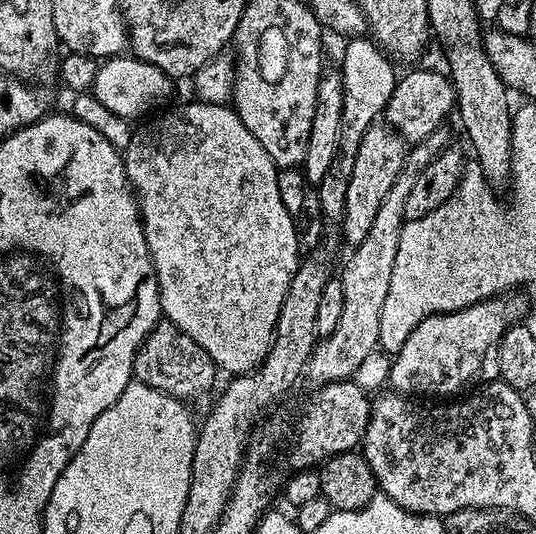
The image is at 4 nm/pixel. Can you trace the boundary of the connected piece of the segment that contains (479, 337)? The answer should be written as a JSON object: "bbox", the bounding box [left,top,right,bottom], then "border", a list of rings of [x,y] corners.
{"bbox":[388,298,518,398],"border":[[[509,298],[481,300],[477,304],[460,308],[457,312],[443,312],[423,318],[423,322],[419,322],[419,326],[411,330],[407,342],[403,342],[403,346],[392,357],[393,365],[389,368],[388,387],[394,392],[408,394],[413,398],[424,397],[421,396],[424,392],[429,398],[433,398],[436,397],[433,396],[436,392],[457,392],[460,388],[468,389],[470,386],[496,381],[499,377],[497,347],[510,324],[518,319],[516,306],[505,299]]]}

